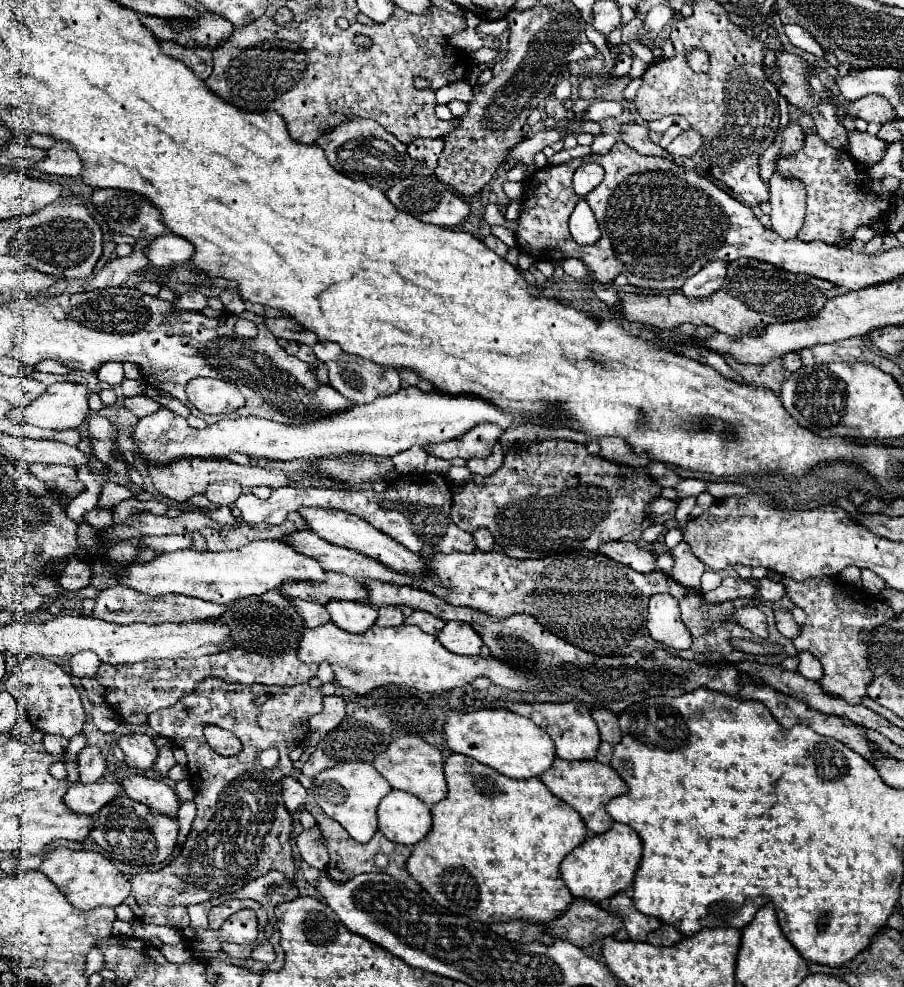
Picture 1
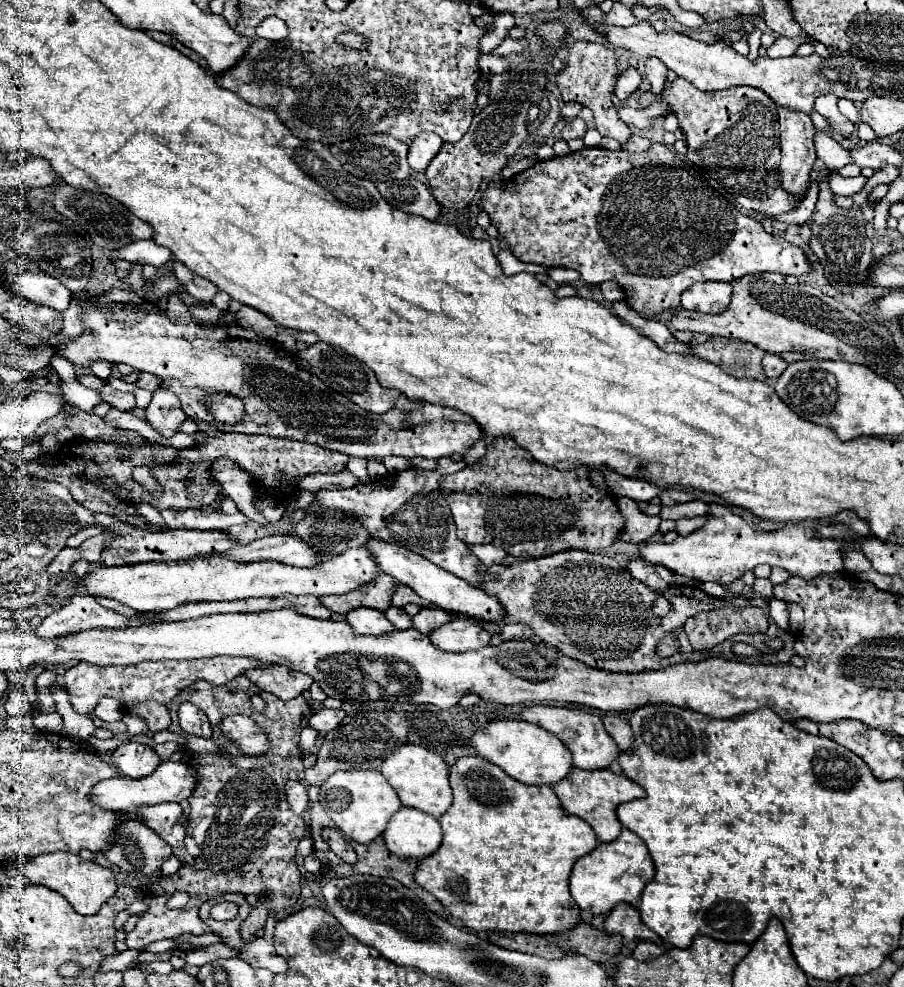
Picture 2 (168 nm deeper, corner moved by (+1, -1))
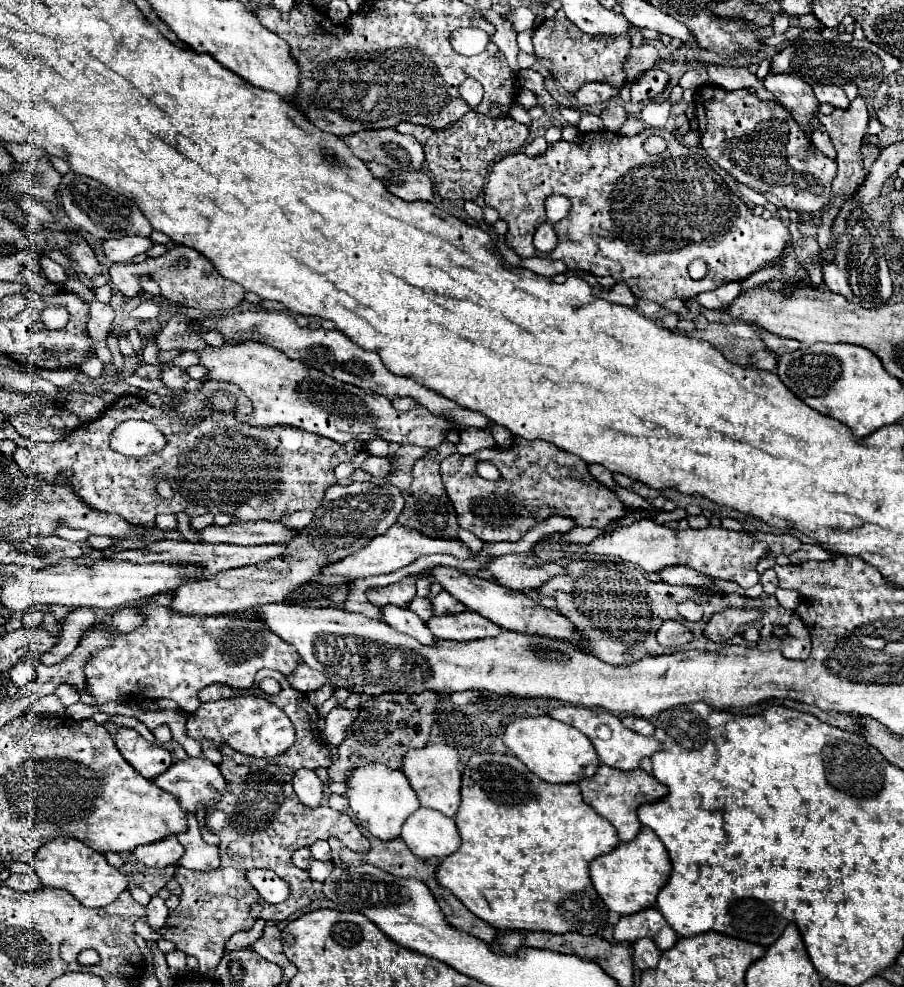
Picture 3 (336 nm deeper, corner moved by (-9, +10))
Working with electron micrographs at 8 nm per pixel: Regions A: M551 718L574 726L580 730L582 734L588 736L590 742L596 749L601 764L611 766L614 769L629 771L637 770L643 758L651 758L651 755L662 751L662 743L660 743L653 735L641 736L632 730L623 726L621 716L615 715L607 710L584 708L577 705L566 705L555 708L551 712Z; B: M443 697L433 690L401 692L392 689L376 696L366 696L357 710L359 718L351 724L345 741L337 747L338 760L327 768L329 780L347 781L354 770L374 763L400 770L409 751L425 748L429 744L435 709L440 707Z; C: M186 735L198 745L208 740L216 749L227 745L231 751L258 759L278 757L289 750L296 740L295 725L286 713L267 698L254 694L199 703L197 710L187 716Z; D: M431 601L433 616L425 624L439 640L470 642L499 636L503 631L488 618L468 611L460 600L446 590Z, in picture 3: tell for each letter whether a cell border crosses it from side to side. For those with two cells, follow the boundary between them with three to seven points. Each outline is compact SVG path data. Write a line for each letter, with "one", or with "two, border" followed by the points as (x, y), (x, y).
A: one
B: one
C: one
D: two, border (467, 611), (450, 614), (433, 615)

